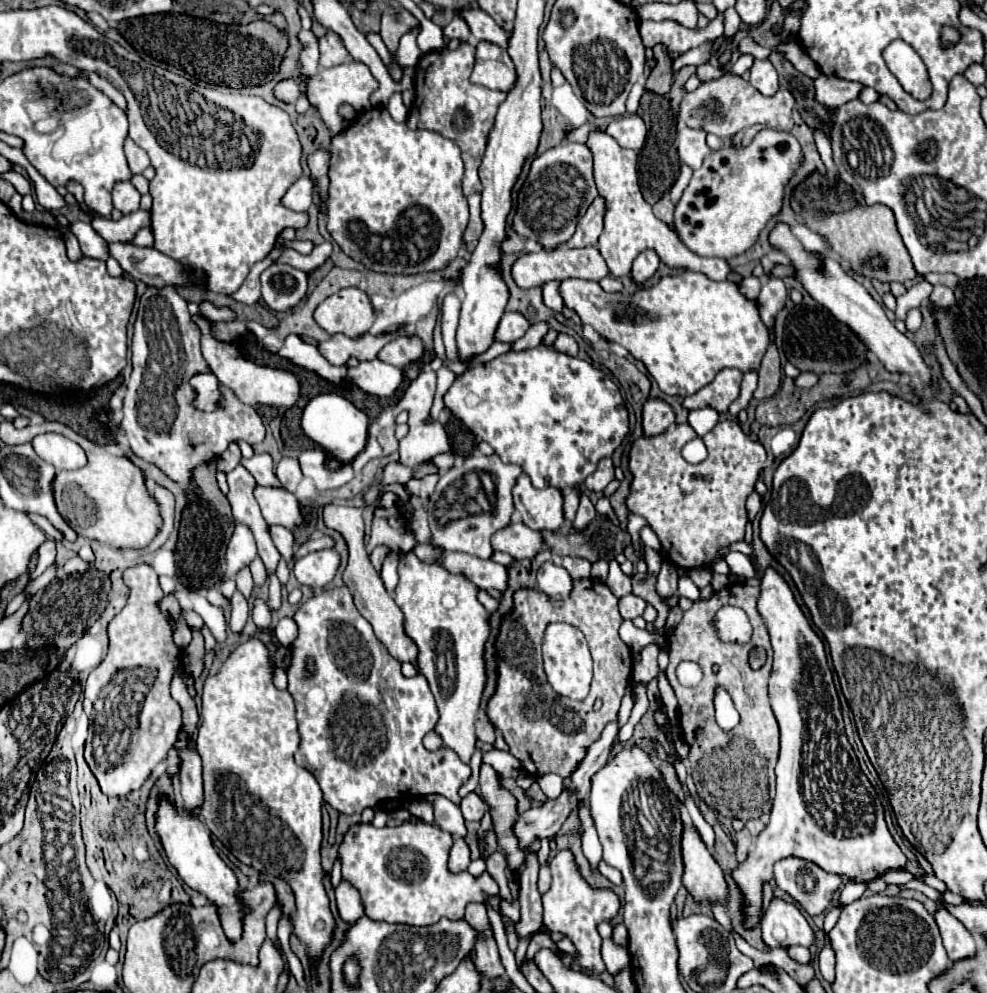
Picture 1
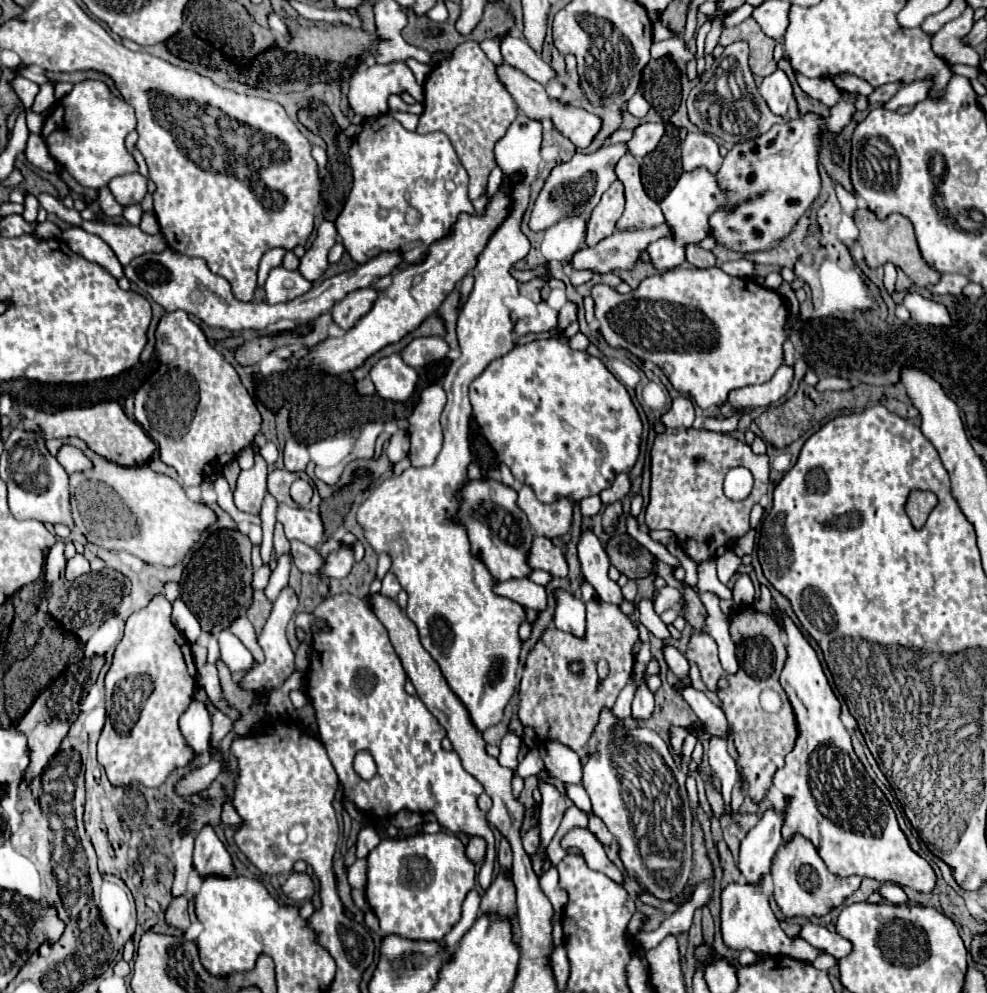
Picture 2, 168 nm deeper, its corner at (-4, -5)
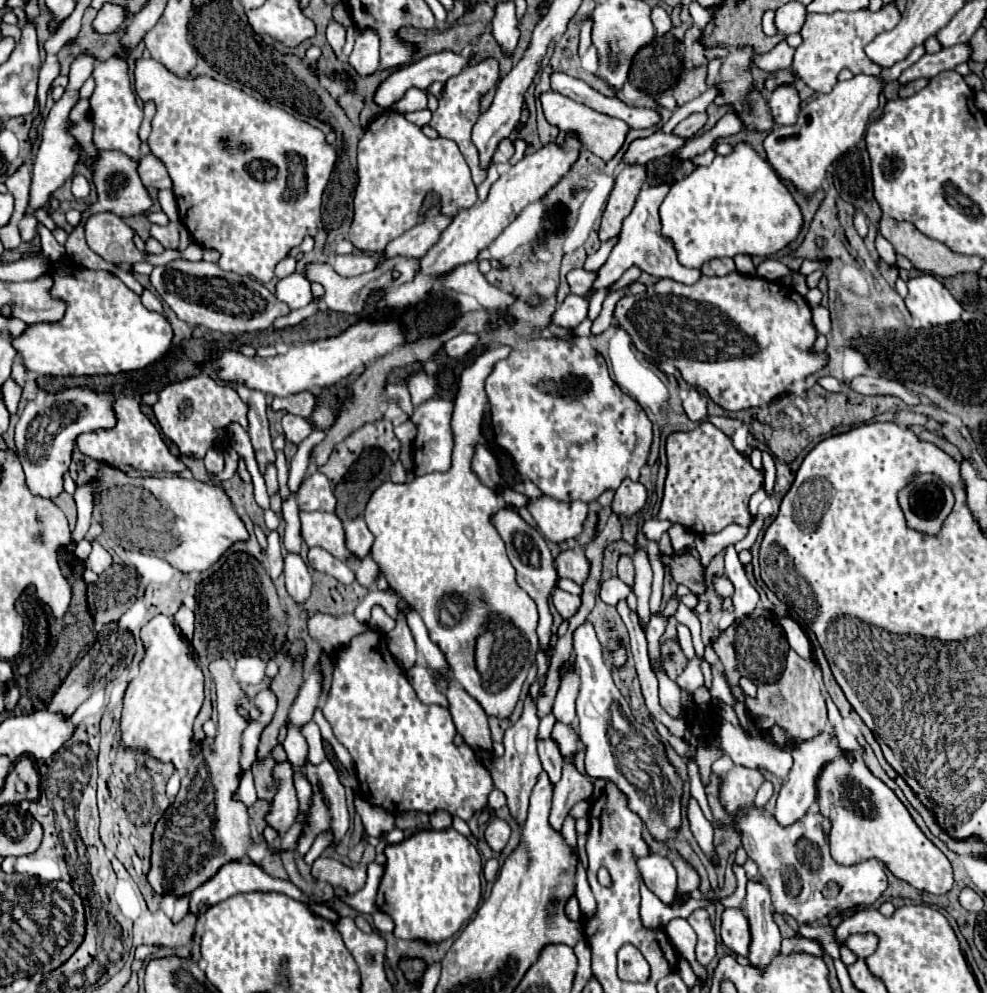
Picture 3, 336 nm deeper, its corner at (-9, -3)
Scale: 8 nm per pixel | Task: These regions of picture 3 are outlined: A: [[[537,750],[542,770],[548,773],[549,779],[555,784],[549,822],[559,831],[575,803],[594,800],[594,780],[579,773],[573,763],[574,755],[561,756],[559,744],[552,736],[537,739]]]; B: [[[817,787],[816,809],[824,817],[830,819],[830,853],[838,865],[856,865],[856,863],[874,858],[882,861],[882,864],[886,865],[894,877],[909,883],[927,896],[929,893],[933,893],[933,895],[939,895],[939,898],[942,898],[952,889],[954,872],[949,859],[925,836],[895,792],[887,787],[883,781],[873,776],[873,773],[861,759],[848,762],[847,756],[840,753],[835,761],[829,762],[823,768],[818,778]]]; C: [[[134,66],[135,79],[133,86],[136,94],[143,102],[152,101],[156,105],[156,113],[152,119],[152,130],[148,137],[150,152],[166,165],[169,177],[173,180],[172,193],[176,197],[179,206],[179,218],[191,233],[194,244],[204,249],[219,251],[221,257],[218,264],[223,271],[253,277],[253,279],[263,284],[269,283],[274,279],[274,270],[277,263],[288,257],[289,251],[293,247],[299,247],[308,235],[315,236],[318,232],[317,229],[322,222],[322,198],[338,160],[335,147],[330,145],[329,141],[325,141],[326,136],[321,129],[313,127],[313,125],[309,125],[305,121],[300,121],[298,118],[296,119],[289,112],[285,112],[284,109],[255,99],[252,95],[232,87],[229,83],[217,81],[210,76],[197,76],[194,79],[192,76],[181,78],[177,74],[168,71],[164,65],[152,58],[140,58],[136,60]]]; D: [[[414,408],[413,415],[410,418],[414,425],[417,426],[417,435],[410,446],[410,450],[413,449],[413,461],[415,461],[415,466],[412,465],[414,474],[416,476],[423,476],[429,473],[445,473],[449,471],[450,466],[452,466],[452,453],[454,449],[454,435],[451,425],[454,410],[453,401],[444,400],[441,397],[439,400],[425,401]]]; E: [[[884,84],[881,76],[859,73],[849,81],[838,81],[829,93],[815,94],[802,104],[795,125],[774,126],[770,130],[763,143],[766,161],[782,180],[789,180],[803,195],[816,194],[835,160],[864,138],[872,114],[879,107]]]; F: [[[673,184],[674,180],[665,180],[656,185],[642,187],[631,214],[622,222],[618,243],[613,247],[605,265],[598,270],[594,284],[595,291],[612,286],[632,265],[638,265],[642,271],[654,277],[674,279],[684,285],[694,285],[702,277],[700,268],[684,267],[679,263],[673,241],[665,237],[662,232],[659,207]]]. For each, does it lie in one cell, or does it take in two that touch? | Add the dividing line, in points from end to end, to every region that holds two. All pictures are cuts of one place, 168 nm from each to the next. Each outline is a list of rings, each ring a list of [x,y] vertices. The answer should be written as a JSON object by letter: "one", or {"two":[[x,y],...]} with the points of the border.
{"A":{"two":[[562,756],[561,775],[556,784]]},"B":"one","C":"one","D":"one","E":"one","F":"one"}

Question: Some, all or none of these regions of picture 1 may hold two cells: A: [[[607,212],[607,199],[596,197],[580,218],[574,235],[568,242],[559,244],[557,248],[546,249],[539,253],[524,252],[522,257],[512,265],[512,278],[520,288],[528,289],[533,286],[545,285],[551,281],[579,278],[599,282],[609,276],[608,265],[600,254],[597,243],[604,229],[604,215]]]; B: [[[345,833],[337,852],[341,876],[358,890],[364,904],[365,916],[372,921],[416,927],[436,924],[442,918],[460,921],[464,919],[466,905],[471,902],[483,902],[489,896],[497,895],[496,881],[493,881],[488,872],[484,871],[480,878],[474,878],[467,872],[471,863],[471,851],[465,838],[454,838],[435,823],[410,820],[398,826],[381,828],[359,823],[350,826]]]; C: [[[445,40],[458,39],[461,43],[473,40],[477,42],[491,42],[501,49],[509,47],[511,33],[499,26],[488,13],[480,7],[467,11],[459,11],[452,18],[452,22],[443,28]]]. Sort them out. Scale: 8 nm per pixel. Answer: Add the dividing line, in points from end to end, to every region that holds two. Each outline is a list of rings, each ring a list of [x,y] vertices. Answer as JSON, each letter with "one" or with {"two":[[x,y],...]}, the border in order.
{"A":{"two":[[565,245],[567,244],[572,247],[596,245]]},"B":{"two":[[454,838],[448,852],[447,865],[455,872],[466,871]]},"C":{"two":[[457,13],[467,23],[471,38]]}}

